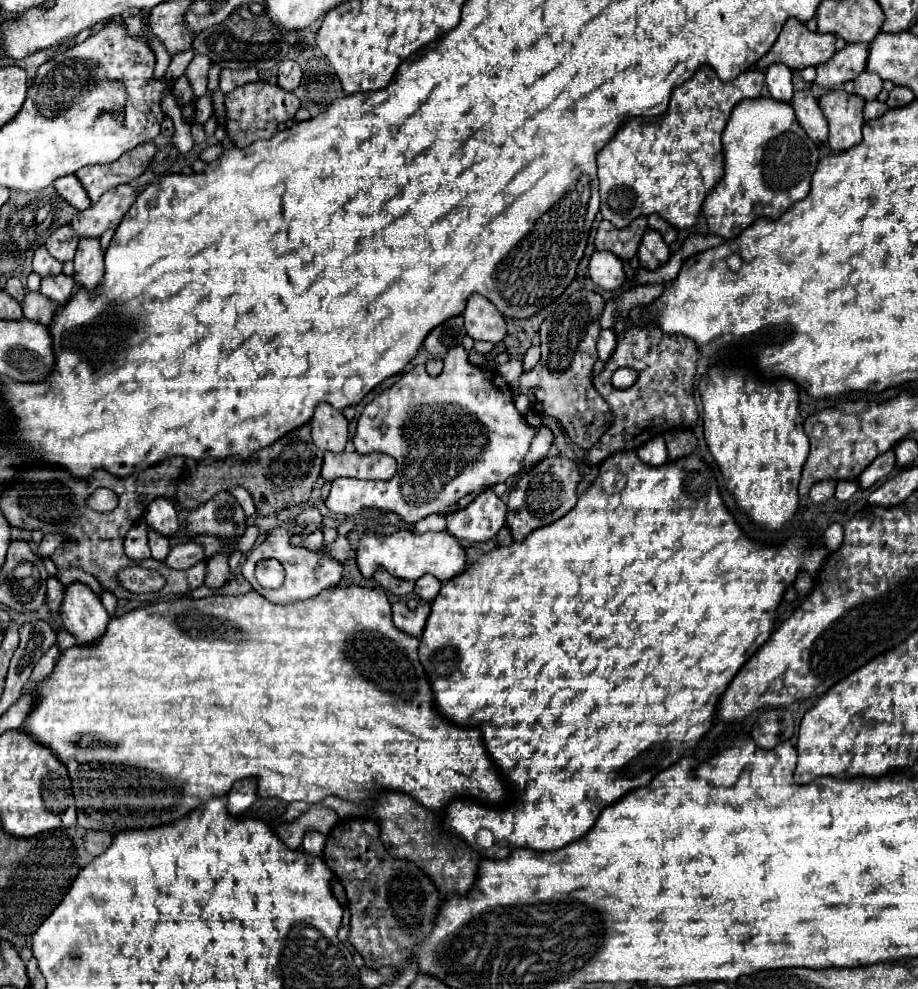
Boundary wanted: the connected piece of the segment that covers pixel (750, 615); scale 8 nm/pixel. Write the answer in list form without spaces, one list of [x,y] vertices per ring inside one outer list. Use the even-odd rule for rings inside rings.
[[[617,452],[605,462],[613,462],[613,466],[627,478],[627,484],[619,492],[607,494],[599,484],[593,484],[585,494],[579,496],[575,508],[561,520],[545,528],[537,528],[523,542],[497,546],[473,562],[463,574],[445,582],[431,604],[431,614],[419,640],[419,662],[425,668],[427,680],[431,684],[437,714],[451,724],[459,724],[461,728],[479,728],[485,750],[497,766],[503,784],[509,788],[509,800],[505,804],[495,806],[483,804],[475,798],[455,798],[441,814],[441,830],[459,838],[461,842],[467,842],[483,858],[503,860],[521,846],[533,850],[559,850],[561,846],[567,846],[571,840],[577,840],[589,832],[605,806],[617,802],[621,796],[635,788],[647,786],[657,772],[669,768],[677,762],[677,758],[695,750],[693,746],[697,746],[713,726],[719,696],[725,692],[739,668],[771,636],[775,612],[785,588],[795,582],[799,570],[805,570],[815,578],[827,556],[823,540],[807,538],[801,534],[801,530],[795,538],[787,540],[779,548],[765,548],[749,540],[733,516],[727,512],[717,492],[717,482],[711,468],[697,456],[687,456],[663,466],[649,466],[641,462],[635,452]],[[445,646],[451,648],[451,652],[457,656],[457,670],[447,678]],[[483,828],[491,830],[495,836],[495,844],[489,850],[481,850],[475,842],[477,832]]]

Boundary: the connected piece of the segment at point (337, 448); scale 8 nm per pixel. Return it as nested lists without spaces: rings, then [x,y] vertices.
[[[327,402],[317,404],[313,420],[311,420],[311,438],[319,450],[331,450],[331,452],[343,452],[347,444],[347,418],[341,410],[333,408]]]

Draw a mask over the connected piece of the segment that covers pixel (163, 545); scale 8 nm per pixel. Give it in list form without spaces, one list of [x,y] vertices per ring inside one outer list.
[[[149,526],[149,546],[155,560],[165,560],[165,554],[169,552],[169,540],[151,526]]]

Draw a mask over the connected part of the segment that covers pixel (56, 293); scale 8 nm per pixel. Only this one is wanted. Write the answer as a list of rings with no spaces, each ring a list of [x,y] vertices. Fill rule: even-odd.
[[[57,274],[57,276],[49,276],[41,280],[41,294],[61,306],[69,302],[69,298],[73,296],[73,290],[75,290],[73,278],[65,274]]]

